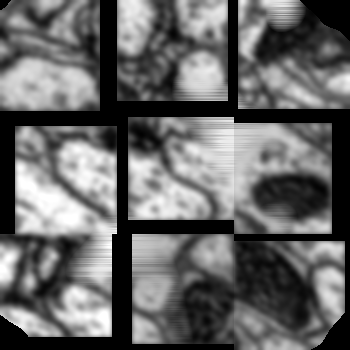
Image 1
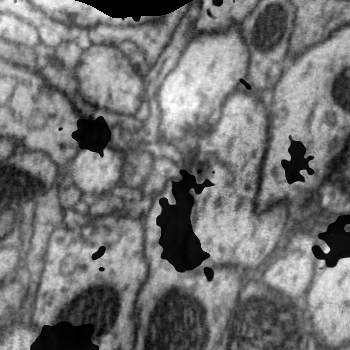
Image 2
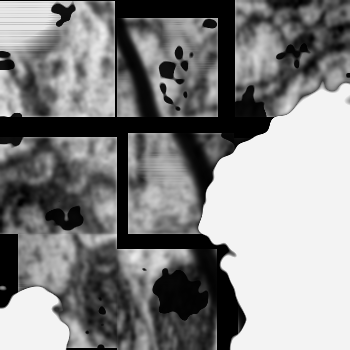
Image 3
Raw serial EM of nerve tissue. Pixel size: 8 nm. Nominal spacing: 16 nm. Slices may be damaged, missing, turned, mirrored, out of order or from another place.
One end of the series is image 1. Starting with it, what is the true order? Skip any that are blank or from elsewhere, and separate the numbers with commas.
1, 2, 3

